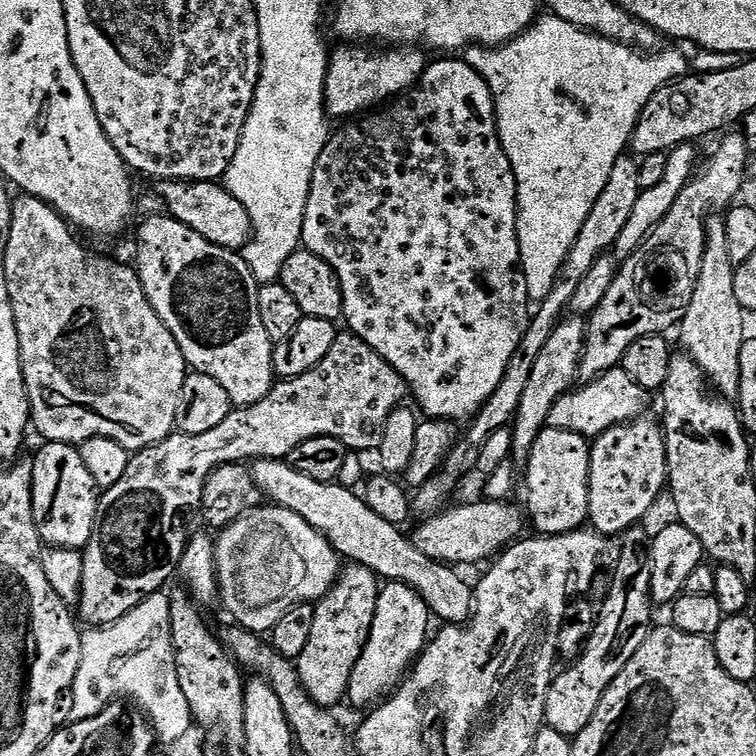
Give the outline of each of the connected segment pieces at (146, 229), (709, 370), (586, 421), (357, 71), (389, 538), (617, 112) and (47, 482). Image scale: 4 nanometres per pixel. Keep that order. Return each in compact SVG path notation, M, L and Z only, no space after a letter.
M169 214L149 216L142 224L144 225L141 226L140 233L136 236L136 261L134 261L134 267L140 276L142 286L146 290L146 298L150 302L150 306L154 306L154 310L158 314L158 318L162 318L166 330L170 330L170 334L174 334L174 342L178 342L189 369L216 379L226 389L226 394L230 394L230 402L237 408L246 408L254 406L254 402L262 402L262 398L268 396L268 392L274 383L274 373L272 371L272 350L274 345L272 339L266 334L266 326L262 326L262 318L258 314L260 285L256 283L250 266L246 266L243 255L240 252L226 250L222 246L214 246L214 242L206 242L206 238L202 238L202 234L194 234L194 230L190 230L190 226L182 226L182 222L178 222Z
M723 215L708 217L706 226L706 246L702 254L702 266L698 270L698 282L694 286L694 298L683 320L678 325L683 351L704 371L709 385L725 398L735 398L738 394L738 354L746 339L744 319L746 313L738 306L734 294L734 274L736 265L730 262L727 249L726 222Z
M619 367L610 369L606 375L597 376L596 379L587 381L580 387L566 392L562 398L558 398L558 402L554 402L554 410L550 410L547 427L570 430L589 438L595 438L616 424L639 420L647 413L644 411L648 408L649 392L642 386L638 386L638 382L634 382L630 374L626 374Z
M368 46L340 47L344 48L331 53L324 83L324 107L332 118L356 118L387 105L393 98L403 96L409 88L416 87L426 67L425 53L416 46L392 46L380 50L384 52L362 48Z
M257 460L251 465L251 470L252 477L258 482L261 493L267 499L269 496L272 499L269 501L273 505L289 508L291 512L298 514L298 518L310 522L310 526L314 526L314 530L318 530L327 538L337 556L370 569L381 581L410 586L426 602L429 613L435 619L437 616L438 619L444 620L440 622L445 625L467 624L472 619L474 611L473 585L471 583L468 585L456 573L459 571L455 567L441 564L434 558L426 558L426 554L422 554L422 550L418 550L418 546L414 546L411 538L405 533L404 536L400 533L403 531L397 525L386 522L386 518L381 518L379 514L374 514L374 510L370 510L363 495L357 494L353 489L342 487L339 482L330 484L314 482L314 478L306 478L306 474L298 474L298 470L294 470L291 464L284 460Z
M544 14L537 19L536 23L531 24L521 36L514 37L509 44L502 44L489 49L483 46L473 46L463 53L462 58L474 70L478 70L478 74L482 74L485 82L490 86L496 107L496 129L500 135L500 144L504 148L505 154L510 158L510 166L514 170L514 178L516 179L516 237L520 247L520 265L526 278L529 301L539 302L550 294L566 254L570 254L570 246L574 246L574 242L578 238L578 230L582 230L582 222L586 222L586 214L590 214L590 210L594 210L594 202L598 202L598 194L602 194L603 188L606 187L606 182L610 178L610 170L614 170L614 162L618 162L618 158L625 155L634 126L638 122L646 103L665 85L689 73L688 60L680 51L660 51L646 55L627 44L619 44L616 40L607 40L604 36L597 36L595 32L588 32L562 18Z
M41 443L32 461L32 509L34 522L45 545L53 548L83 550L96 525L96 507L100 496L79 447L70 444Z

